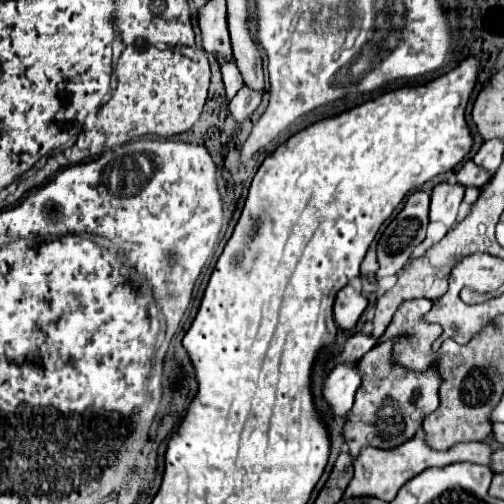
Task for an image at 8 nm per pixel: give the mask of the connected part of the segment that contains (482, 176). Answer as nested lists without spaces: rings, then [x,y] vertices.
[[[467,160],[465,164],[463,164],[463,168],[457,172],[457,182],[461,184],[461,186],[475,186],[475,188],[481,188],[485,182],[487,182],[487,174],[479,168],[479,166],[475,166],[473,164],[473,160]]]

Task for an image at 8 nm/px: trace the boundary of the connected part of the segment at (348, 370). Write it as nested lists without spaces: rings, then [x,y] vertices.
[[[343,362],[331,370],[331,374],[325,380],[323,396],[329,402],[335,418],[347,414],[353,406],[353,396],[359,388],[359,364],[355,362]]]

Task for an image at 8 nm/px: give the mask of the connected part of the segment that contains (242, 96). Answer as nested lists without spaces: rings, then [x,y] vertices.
[[[243,86],[237,96],[229,102],[229,110],[231,110],[231,116],[235,118],[237,124],[243,124],[253,112],[255,108],[259,106],[261,102],[261,94],[259,92],[253,92],[251,88]]]

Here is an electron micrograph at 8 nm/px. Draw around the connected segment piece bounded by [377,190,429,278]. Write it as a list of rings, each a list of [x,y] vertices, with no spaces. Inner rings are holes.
[[[417,190],[413,192],[407,202],[405,202],[405,208],[391,220],[391,224],[385,228],[385,232],[381,234],[379,242],[377,242],[377,260],[379,260],[379,270],[377,270],[377,278],[383,278],[383,276],[391,276],[391,274],[397,274],[409,260],[413,248],[417,244],[423,242],[425,238],[425,230],[427,230],[427,222],[429,222],[429,194],[423,192],[423,190]]]

